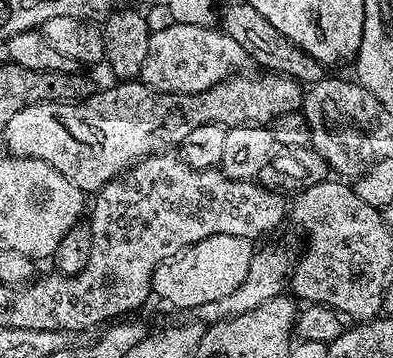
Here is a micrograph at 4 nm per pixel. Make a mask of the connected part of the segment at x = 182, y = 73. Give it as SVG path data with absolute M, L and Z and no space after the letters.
M172 23L148 37L146 62L142 62L139 79L153 92L194 94L210 90L218 82L245 71L250 59L234 39L216 26Z

